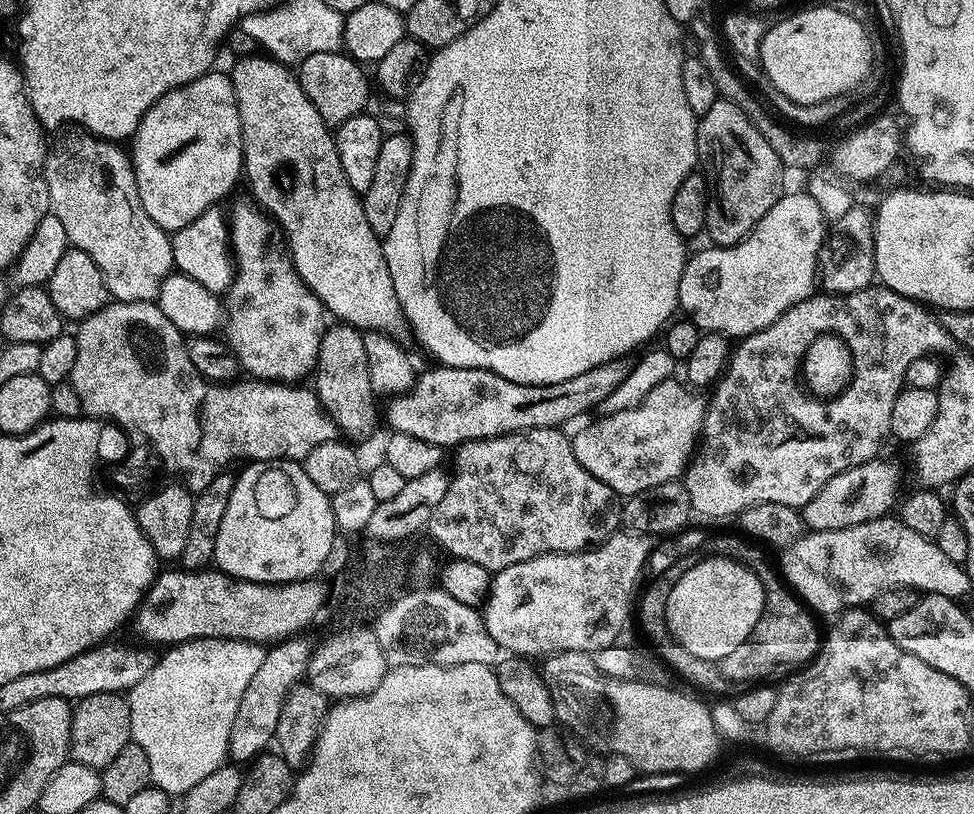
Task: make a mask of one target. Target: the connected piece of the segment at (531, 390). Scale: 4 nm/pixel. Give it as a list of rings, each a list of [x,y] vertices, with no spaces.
[[[624,358],[611,360],[602,366],[594,366],[594,370],[574,374],[574,378],[566,378],[566,382],[553,384],[519,384],[510,382],[510,378],[502,378],[490,370],[481,368],[432,367],[436,368],[430,369],[429,372],[421,371],[415,384],[408,391],[401,392],[387,401],[388,424],[392,432],[414,434],[414,438],[422,438],[422,442],[434,442],[440,448],[448,450],[471,440],[489,440],[511,432],[529,432],[535,428],[560,428],[577,414],[589,414],[593,411],[592,408],[599,409],[603,400],[617,390],[619,384],[626,379],[630,364]]]

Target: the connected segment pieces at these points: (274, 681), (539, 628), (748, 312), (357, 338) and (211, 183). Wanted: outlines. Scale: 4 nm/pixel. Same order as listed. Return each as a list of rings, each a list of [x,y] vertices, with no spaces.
[[[297,634],[287,640],[273,643],[265,651],[262,666],[254,678],[250,678],[250,686],[246,686],[246,694],[242,694],[242,702],[238,702],[238,714],[234,714],[234,726],[230,726],[230,746],[228,755],[233,761],[251,762],[257,756],[267,753],[275,741],[278,718],[281,717],[283,702],[293,687],[307,677],[308,663],[312,660],[313,645],[304,641],[303,635]]]
[[[617,534],[608,537],[596,545],[595,548],[589,548],[586,552],[551,552],[545,556],[538,558],[530,558],[526,562],[518,562],[514,566],[510,566],[506,570],[495,573],[492,577],[492,585],[488,588],[488,595],[482,605],[482,617],[484,626],[490,638],[494,638],[494,642],[498,642],[505,653],[515,654],[520,658],[533,658],[532,656],[540,656],[539,658],[547,658],[553,652],[586,652],[593,653],[603,648],[611,648],[617,643],[616,640],[620,636],[620,631],[628,624],[628,615],[633,615],[634,605],[638,600],[638,587],[636,583],[640,580],[640,574],[645,571],[645,564],[648,561],[648,555],[652,551],[654,544],[647,535],[637,534]]]
[[[806,191],[796,194],[783,193],[766,210],[766,218],[755,224],[743,240],[727,246],[707,246],[701,252],[687,257],[678,286],[678,308],[687,319],[696,323],[701,333],[716,332],[719,336],[743,338],[766,330],[786,310],[813,295],[818,280],[816,259],[824,241],[825,216],[814,198]]]
[[[343,322],[333,325],[325,329],[322,342],[319,343],[319,354],[314,369],[314,391],[320,404],[331,414],[337,429],[343,435],[352,436],[368,431],[373,424],[376,418],[376,393],[370,386],[363,333]]]
[[[213,70],[158,98],[146,110],[131,144],[138,198],[142,198],[142,210],[159,228],[174,233],[208,208],[217,207],[239,180],[241,183],[244,170],[240,115],[231,75]]]

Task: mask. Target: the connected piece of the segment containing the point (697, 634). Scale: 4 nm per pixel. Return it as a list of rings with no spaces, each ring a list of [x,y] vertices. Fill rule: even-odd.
[[[719,554],[705,555],[668,589],[665,622],[673,639],[698,658],[719,661],[750,638],[764,608],[759,578],[739,560]]]

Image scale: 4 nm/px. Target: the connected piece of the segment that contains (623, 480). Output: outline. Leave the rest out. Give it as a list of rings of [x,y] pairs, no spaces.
[[[679,379],[664,380],[645,395],[640,405],[620,413],[601,415],[591,427],[575,433],[571,437],[574,454],[594,478],[606,482],[620,498],[679,481],[695,453],[704,422],[706,400],[700,396],[703,395],[686,387]]]

